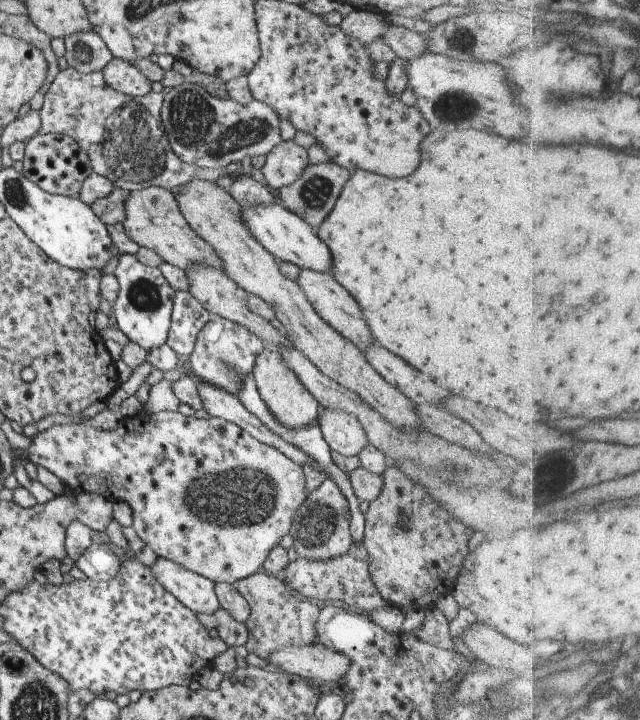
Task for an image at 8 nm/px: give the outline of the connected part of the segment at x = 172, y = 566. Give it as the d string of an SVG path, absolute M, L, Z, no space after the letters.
M157 557L155 563L149 568L153 578L167 591L174 596L183 606L186 606L191 612L201 612L211 614L219 607L218 600L214 593L214 583L208 578L199 576L186 568L171 562L163 557Z

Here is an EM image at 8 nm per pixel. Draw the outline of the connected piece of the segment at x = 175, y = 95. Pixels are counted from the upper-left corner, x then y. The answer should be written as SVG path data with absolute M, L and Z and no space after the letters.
M193 83L165 88L160 106L160 121L170 149L185 164L222 168L241 159L262 156L279 144L279 117L266 104L251 99L247 104L211 97Z

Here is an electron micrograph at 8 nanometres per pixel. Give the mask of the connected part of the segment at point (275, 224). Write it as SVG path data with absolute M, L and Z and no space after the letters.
M278 201L267 206L257 205L241 208L240 219L244 220L244 225L250 230L255 240L258 240L277 262L291 263L298 266L299 269L311 269L318 273L329 272L332 256L327 245L295 213L289 212Z

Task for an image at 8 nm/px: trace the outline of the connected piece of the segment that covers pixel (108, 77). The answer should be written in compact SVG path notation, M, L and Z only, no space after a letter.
M112 57L101 73L105 84L121 94L140 97L150 91L152 82L133 63L126 60Z

